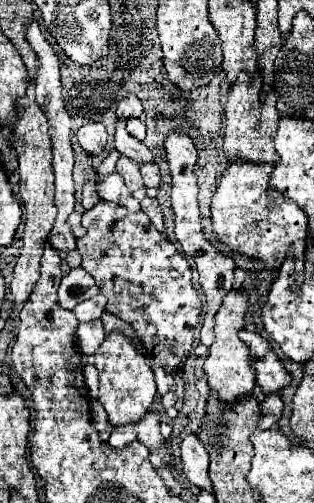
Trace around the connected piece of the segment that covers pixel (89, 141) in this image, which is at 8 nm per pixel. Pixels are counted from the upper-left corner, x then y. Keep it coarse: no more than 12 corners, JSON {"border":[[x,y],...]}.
{"border":[[88,123],[76,133],[88,155],[100,155],[106,145],[102,123]]}

